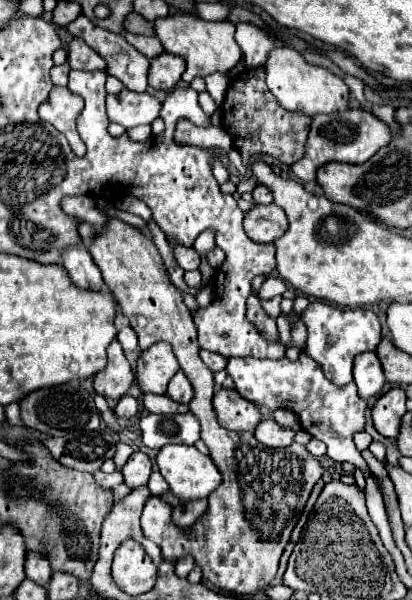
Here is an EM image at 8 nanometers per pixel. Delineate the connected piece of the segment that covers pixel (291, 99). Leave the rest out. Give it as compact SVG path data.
M288 47L274 49L266 61L266 83L272 95L278 99L278 103L288 111L300 111L306 115L316 113L340 113L348 109L350 91L342 77L330 73L324 67L310 65L304 61L304 57Z

